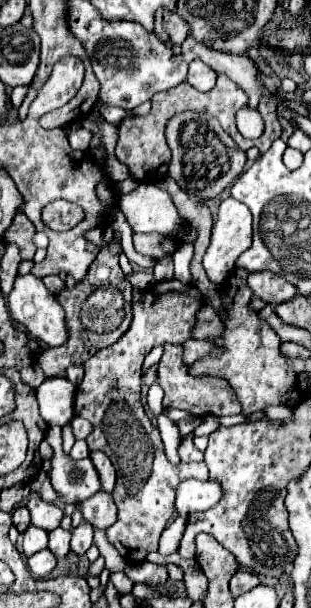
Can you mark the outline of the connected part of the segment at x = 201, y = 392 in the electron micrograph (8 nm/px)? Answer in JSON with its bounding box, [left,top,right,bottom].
[157,343,241,415]

